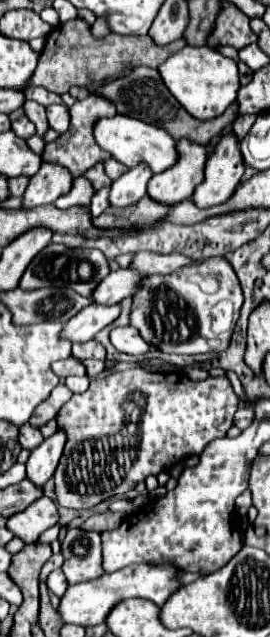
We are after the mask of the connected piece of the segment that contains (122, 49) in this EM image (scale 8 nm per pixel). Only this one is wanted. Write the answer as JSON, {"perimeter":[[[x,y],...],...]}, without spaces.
{"perimeter":[[[75,18],[57,26],[47,36],[39,64],[33,72],[33,78],[29,78],[29,86],[43,86],[55,94],[69,92],[71,86],[93,88],[97,82],[113,78],[133,66],[155,68],[161,62],[165,62],[171,54],[179,52],[183,46],[187,46],[185,38],[179,38],[177,42],[171,42],[169,46],[157,46],[153,38],[149,36],[119,36],[119,34],[107,34],[101,40],[95,38],[95,46],[93,46],[93,36],[89,26],[81,18]]]}

